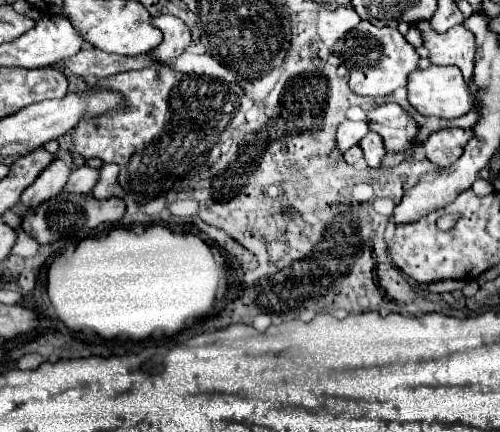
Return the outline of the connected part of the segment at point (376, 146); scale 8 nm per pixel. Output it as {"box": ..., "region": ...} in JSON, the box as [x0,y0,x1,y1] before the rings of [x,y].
{"box":[359,131,387,167],"region":[[[373,131],[367,133],[367,135],[361,139],[359,145],[363,147],[367,165],[369,165],[369,167],[381,167],[383,157],[385,157],[387,151],[385,151],[385,145],[383,145],[381,137],[377,137],[377,133],[373,133]]]}

